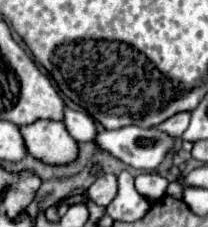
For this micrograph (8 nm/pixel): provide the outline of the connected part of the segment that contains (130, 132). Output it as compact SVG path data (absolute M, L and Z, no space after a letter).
M128 125L124 129L100 129L94 141L102 151L136 169L154 171L168 155L174 139L156 129Z

